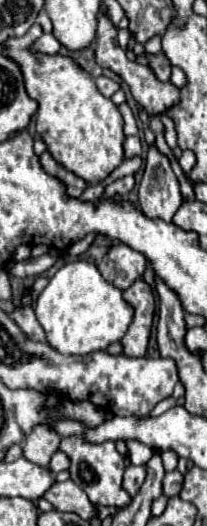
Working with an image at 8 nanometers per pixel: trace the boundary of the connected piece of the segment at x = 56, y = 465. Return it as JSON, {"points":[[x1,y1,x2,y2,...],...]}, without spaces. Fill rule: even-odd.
{"points":[[56,452,54,456,52,456,52,460,50,460,50,470,56,474,56,472,62,472,62,470,68,470,68,466,70,466,70,462,66,460,66,454,64,452]]}

